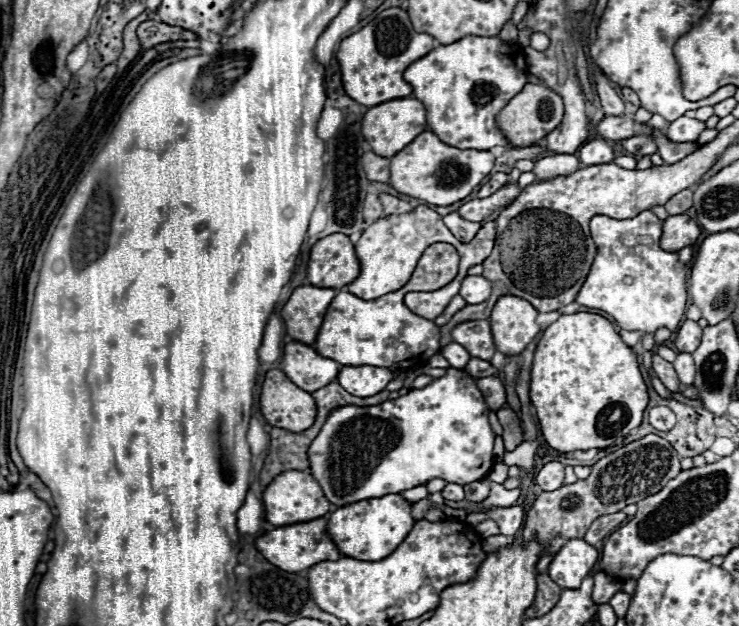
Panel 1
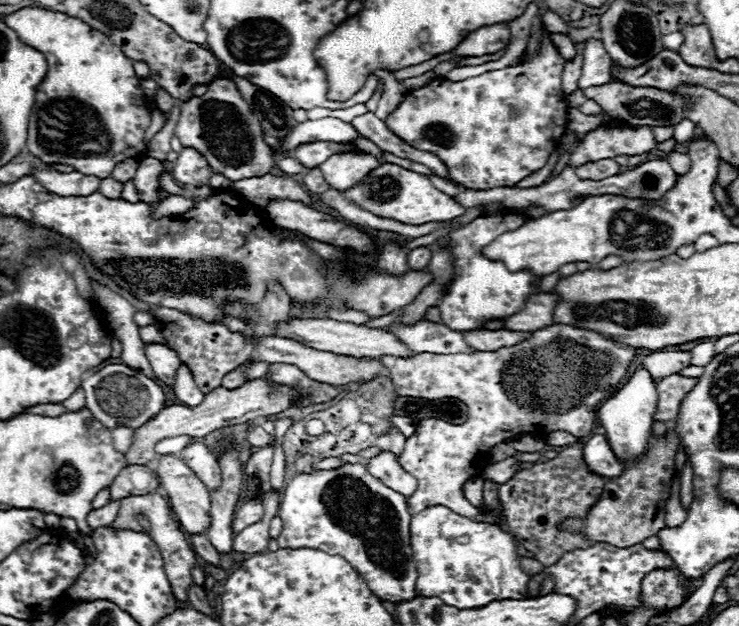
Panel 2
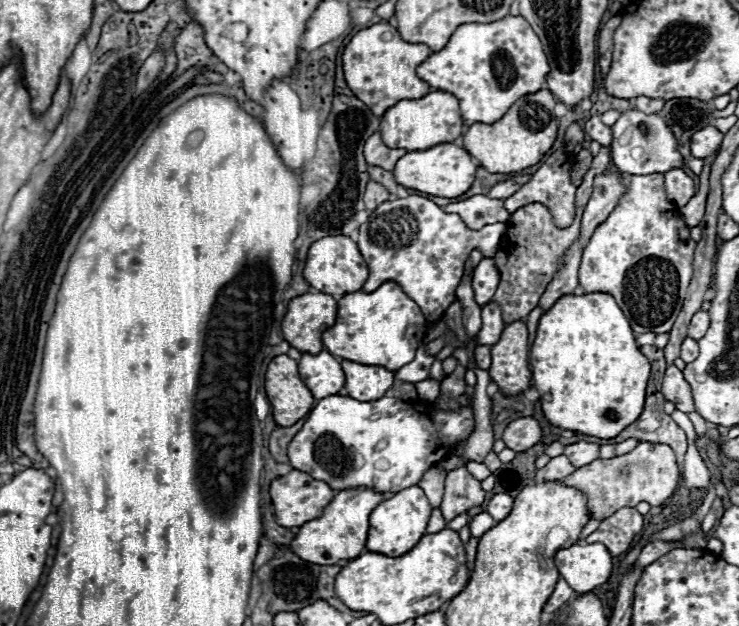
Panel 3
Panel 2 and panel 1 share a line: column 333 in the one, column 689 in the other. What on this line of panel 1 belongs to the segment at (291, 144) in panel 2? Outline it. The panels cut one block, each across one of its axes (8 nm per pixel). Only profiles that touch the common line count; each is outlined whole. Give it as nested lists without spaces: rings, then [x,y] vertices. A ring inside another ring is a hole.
[[[682,116],[678,120],[674,120],[666,132],[666,136],[672,142],[696,142],[698,136],[706,130],[706,124],[696,120],[696,118],[688,118]]]

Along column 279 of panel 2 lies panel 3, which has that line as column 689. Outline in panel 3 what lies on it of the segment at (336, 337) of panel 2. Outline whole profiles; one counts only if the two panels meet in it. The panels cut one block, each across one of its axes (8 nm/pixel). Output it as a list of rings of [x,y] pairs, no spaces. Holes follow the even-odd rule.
[[[698,310],[698,312],[694,314],[694,318],[692,318],[692,322],[690,322],[688,336],[698,340],[698,338],[702,338],[702,336],[706,334],[708,326],[710,326],[710,316],[708,316],[708,312],[706,312],[706,310]]]

